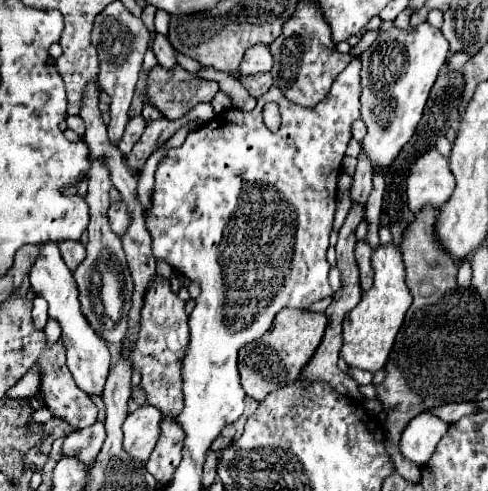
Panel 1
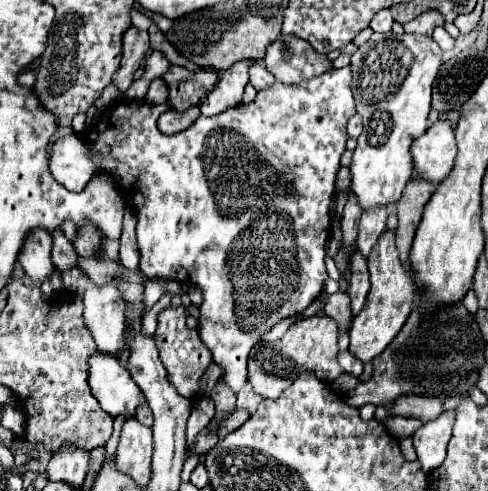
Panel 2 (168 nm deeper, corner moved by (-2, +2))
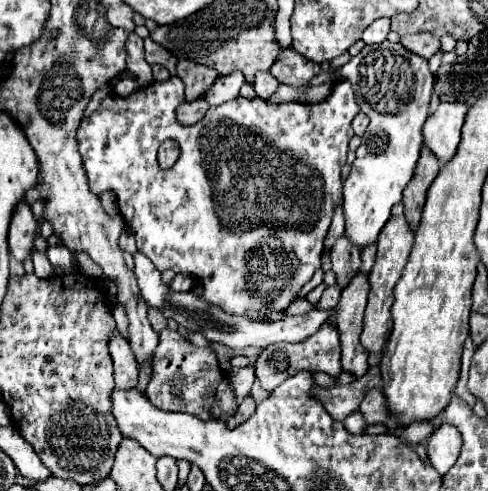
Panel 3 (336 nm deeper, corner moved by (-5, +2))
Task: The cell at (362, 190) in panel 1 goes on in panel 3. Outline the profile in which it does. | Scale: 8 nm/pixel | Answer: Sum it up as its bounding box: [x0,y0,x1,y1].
[330,235,360,287]

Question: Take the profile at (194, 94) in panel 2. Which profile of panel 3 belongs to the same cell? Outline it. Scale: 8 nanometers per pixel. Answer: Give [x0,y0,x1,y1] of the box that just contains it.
[178,59,218,101]

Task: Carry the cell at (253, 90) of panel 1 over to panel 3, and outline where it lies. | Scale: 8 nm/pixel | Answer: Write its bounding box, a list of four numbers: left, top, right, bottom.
[254,71,280,99]

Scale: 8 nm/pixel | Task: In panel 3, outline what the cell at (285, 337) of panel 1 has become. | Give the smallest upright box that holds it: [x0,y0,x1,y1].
[256,323,342,391]

